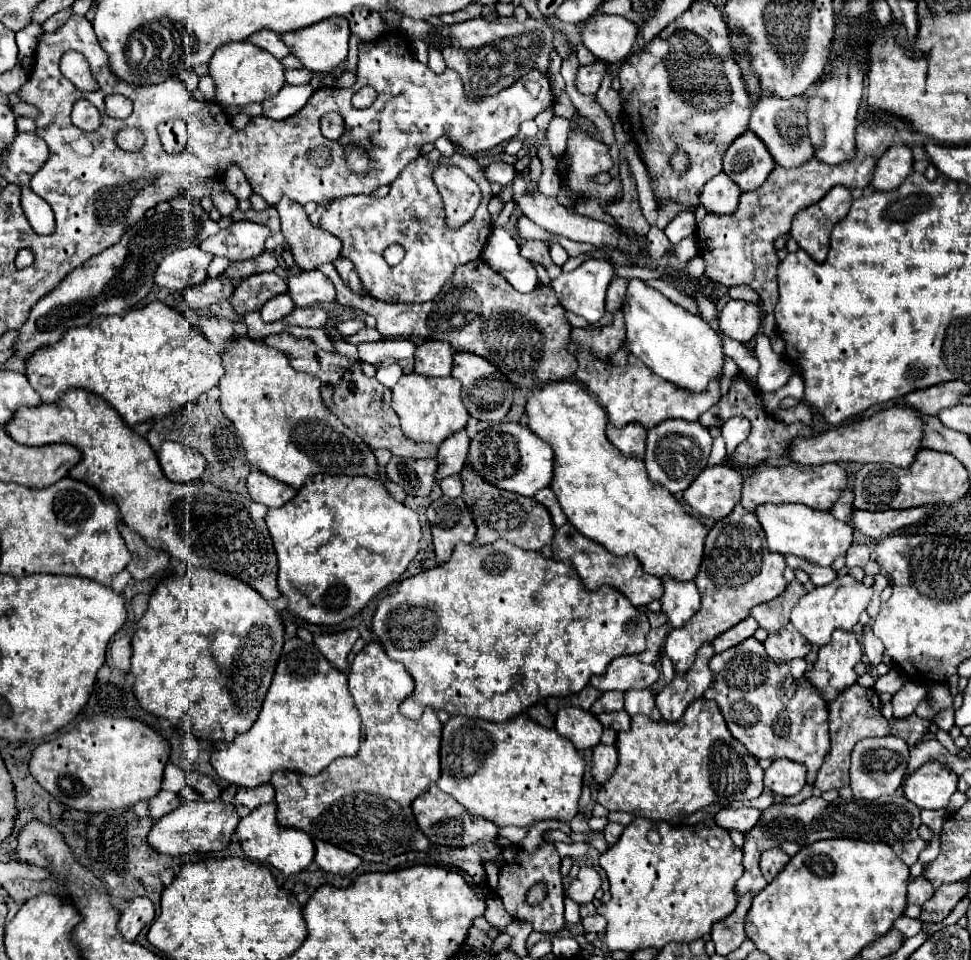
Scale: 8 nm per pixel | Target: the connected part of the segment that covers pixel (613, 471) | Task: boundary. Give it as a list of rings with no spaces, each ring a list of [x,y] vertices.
[[[553,381],[541,389],[533,389],[525,403],[525,413],[527,427],[539,439],[549,443],[555,453],[555,471],[549,487],[555,491],[569,523],[581,535],[605,545],[613,555],[637,555],[643,569],[655,577],[675,577],[681,581],[695,579],[703,559],[707,529],[697,517],[689,515],[681,503],[669,495],[669,491],[661,491],[661,487],[653,487],[653,483],[649,483],[643,461],[619,455],[605,435],[609,423],[605,409],[587,393],[583,385],[575,381]]]

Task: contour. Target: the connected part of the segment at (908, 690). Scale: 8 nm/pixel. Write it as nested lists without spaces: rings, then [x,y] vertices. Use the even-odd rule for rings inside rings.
[[[913,681],[905,683],[891,699],[893,715],[897,719],[903,719],[903,717],[911,715],[915,711],[915,707],[923,701],[923,697],[925,697],[925,687],[923,685],[917,685]]]

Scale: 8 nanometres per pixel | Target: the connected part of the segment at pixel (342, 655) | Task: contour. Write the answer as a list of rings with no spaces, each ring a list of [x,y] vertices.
[[[349,629],[343,633],[321,633],[321,635],[315,635],[315,645],[335,669],[347,673],[349,671],[347,657],[357,639],[359,639],[359,633],[355,629]]]

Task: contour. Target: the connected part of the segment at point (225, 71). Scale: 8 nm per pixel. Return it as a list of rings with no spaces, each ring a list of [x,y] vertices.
[[[249,41],[227,43],[225,47],[219,47],[217,55],[213,55],[213,59],[209,61],[209,75],[215,81],[217,101],[221,105],[249,105],[273,97],[285,85],[283,73],[285,67],[277,57],[269,55],[265,49],[255,47]]]

